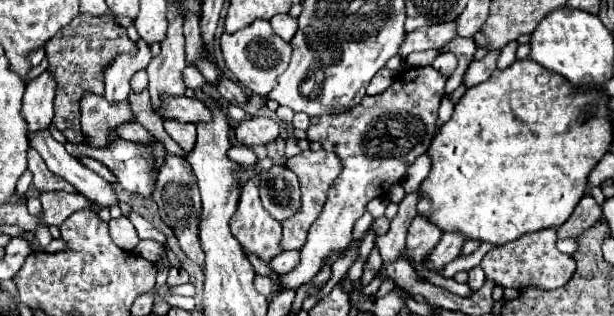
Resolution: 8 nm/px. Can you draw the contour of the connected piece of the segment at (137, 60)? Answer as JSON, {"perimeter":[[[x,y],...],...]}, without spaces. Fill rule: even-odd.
{"perimeter":[[[138,40],[138,52],[134,56],[118,56],[110,68],[106,68],[106,100],[110,102],[122,102],[128,100],[130,94],[130,78],[136,70],[146,68],[152,60],[150,46],[144,40]]]}

